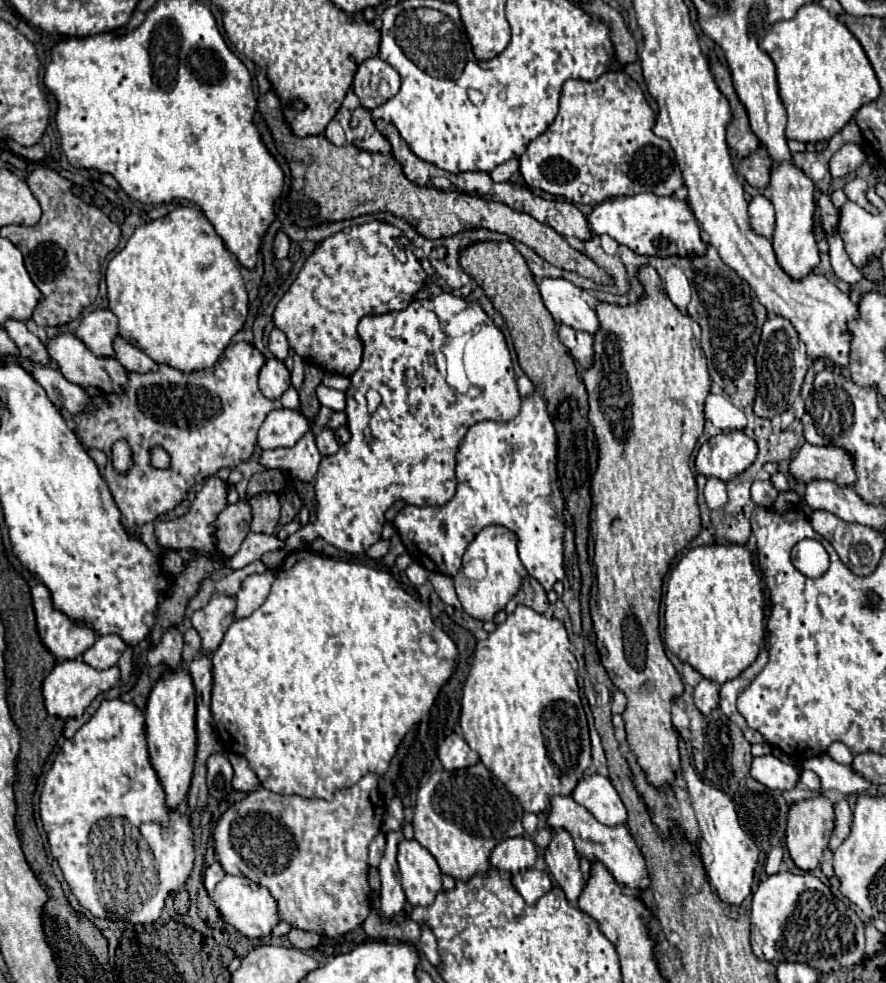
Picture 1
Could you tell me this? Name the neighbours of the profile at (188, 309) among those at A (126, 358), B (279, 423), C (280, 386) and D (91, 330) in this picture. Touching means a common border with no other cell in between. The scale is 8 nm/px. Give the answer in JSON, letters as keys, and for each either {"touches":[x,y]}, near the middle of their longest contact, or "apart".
{"A":{"touches":[139,349]},"B":"apart","C":"apart","D":{"touches":[116,319]}}

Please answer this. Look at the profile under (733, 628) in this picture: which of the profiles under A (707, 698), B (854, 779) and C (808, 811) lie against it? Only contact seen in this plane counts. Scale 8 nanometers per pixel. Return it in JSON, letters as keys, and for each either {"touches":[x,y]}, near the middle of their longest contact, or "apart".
{"A":{"touches":[712,680]},"B":"apart","C":"apart"}

